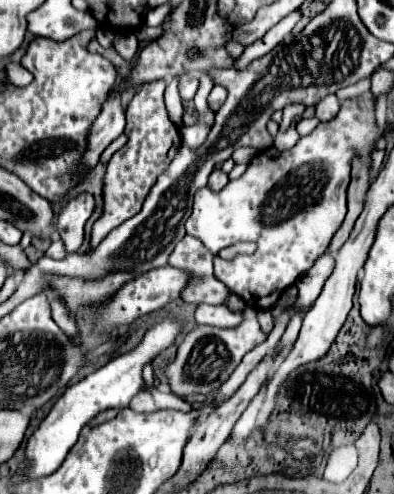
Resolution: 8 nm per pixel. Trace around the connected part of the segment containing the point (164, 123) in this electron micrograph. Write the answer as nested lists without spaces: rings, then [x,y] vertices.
[[[163,79],[143,83],[139,87],[139,91],[135,93],[135,97],[131,99],[131,103],[127,105],[125,135],[129,137],[129,141],[109,159],[107,175],[105,175],[105,189],[103,189],[105,211],[93,225],[91,243],[103,241],[103,237],[111,229],[119,227],[123,221],[127,221],[129,217],[133,217],[141,211],[141,205],[143,205],[149,189],[153,187],[157,175],[163,173],[163,169],[169,165],[173,153],[181,145],[179,129],[175,123],[171,123],[167,109],[165,109],[163,91],[165,91]]]

